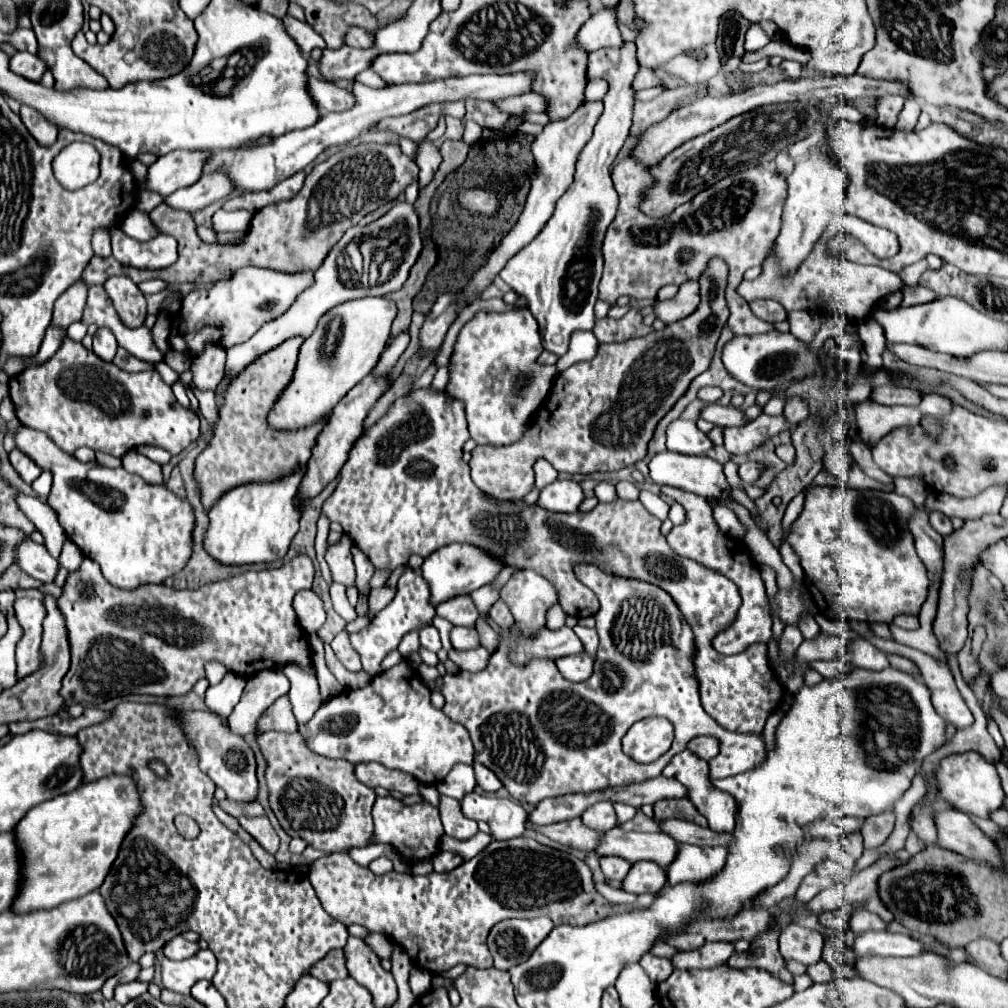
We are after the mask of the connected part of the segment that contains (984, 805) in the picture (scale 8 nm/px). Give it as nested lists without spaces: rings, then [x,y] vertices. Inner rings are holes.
[[[963,752],[945,758],[935,774],[939,786],[939,798],[951,806],[951,810],[965,812],[983,820],[991,820],[989,814],[999,810],[1005,800],[1005,792],[1001,786],[1001,778],[997,774],[995,764],[987,762],[979,752]]]

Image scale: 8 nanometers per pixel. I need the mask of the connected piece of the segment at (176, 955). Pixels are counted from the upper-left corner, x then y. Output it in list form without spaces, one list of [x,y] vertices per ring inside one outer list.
[[[175,936],[163,948],[163,954],[169,960],[185,960],[187,956],[193,956],[195,952],[199,952],[199,944],[197,942],[189,942],[183,936]]]

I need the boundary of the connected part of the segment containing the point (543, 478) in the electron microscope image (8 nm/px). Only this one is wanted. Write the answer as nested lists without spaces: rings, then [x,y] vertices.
[[[537,460],[537,464],[533,464],[533,470],[535,470],[535,486],[539,490],[557,478],[557,470],[547,460]]]

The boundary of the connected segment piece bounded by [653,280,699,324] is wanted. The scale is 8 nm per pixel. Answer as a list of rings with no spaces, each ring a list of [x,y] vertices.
[[[687,280],[685,284],[680,285],[675,298],[665,302],[655,302],[653,310],[659,320],[671,324],[679,318],[689,316],[697,308],[697,304],[699,304],[699,284],[697,280]]]

